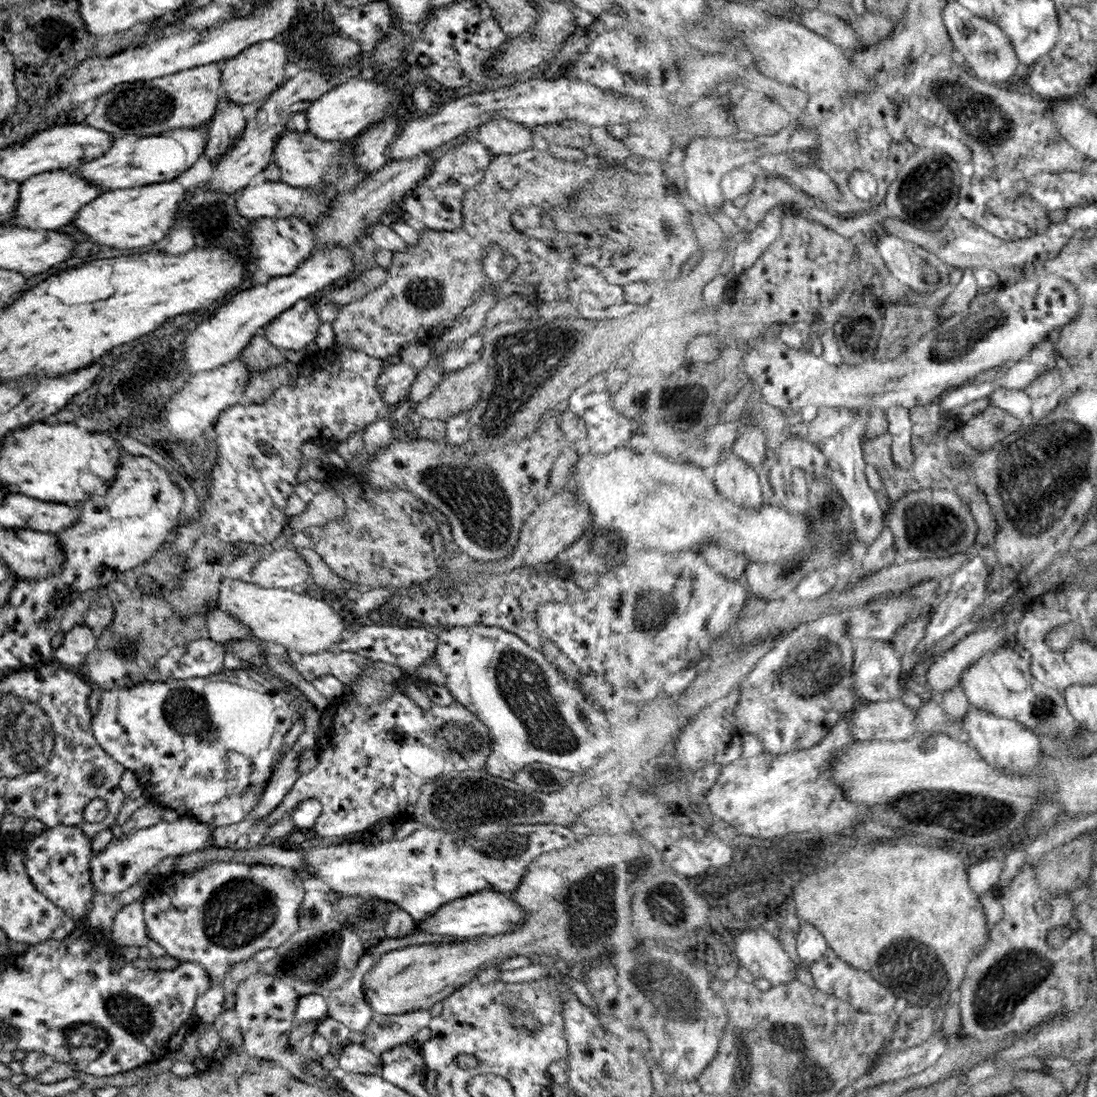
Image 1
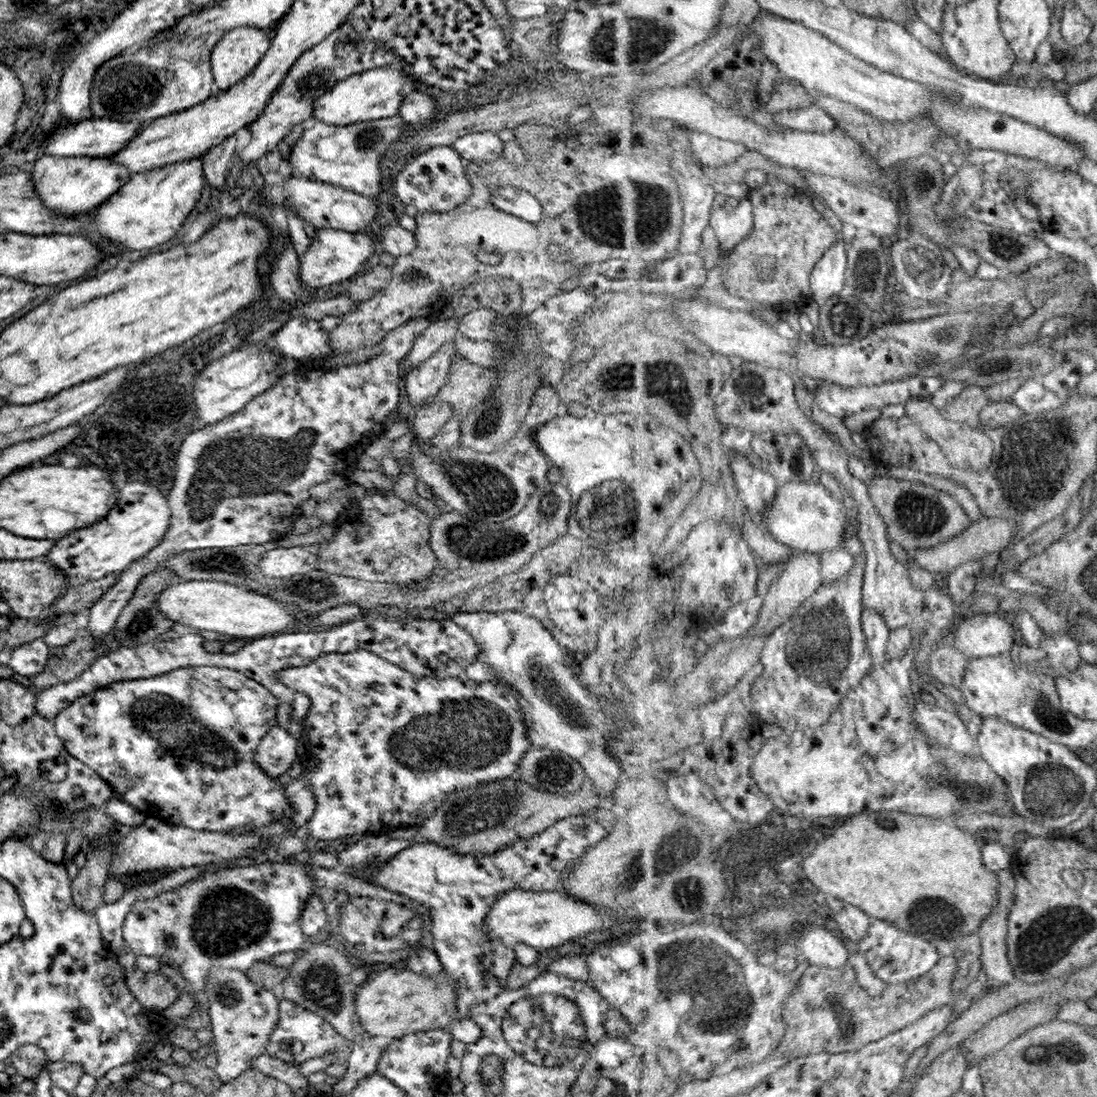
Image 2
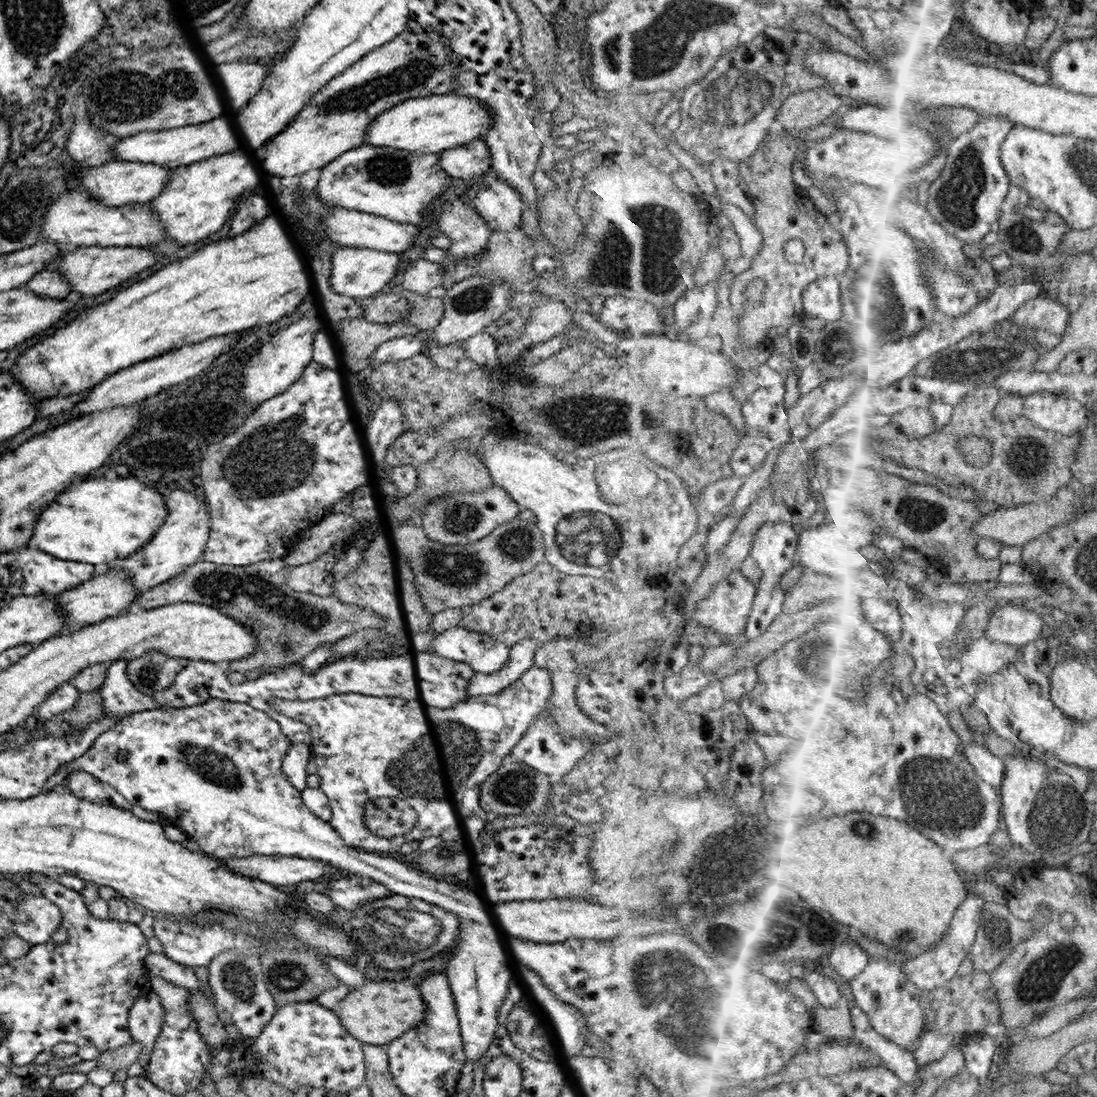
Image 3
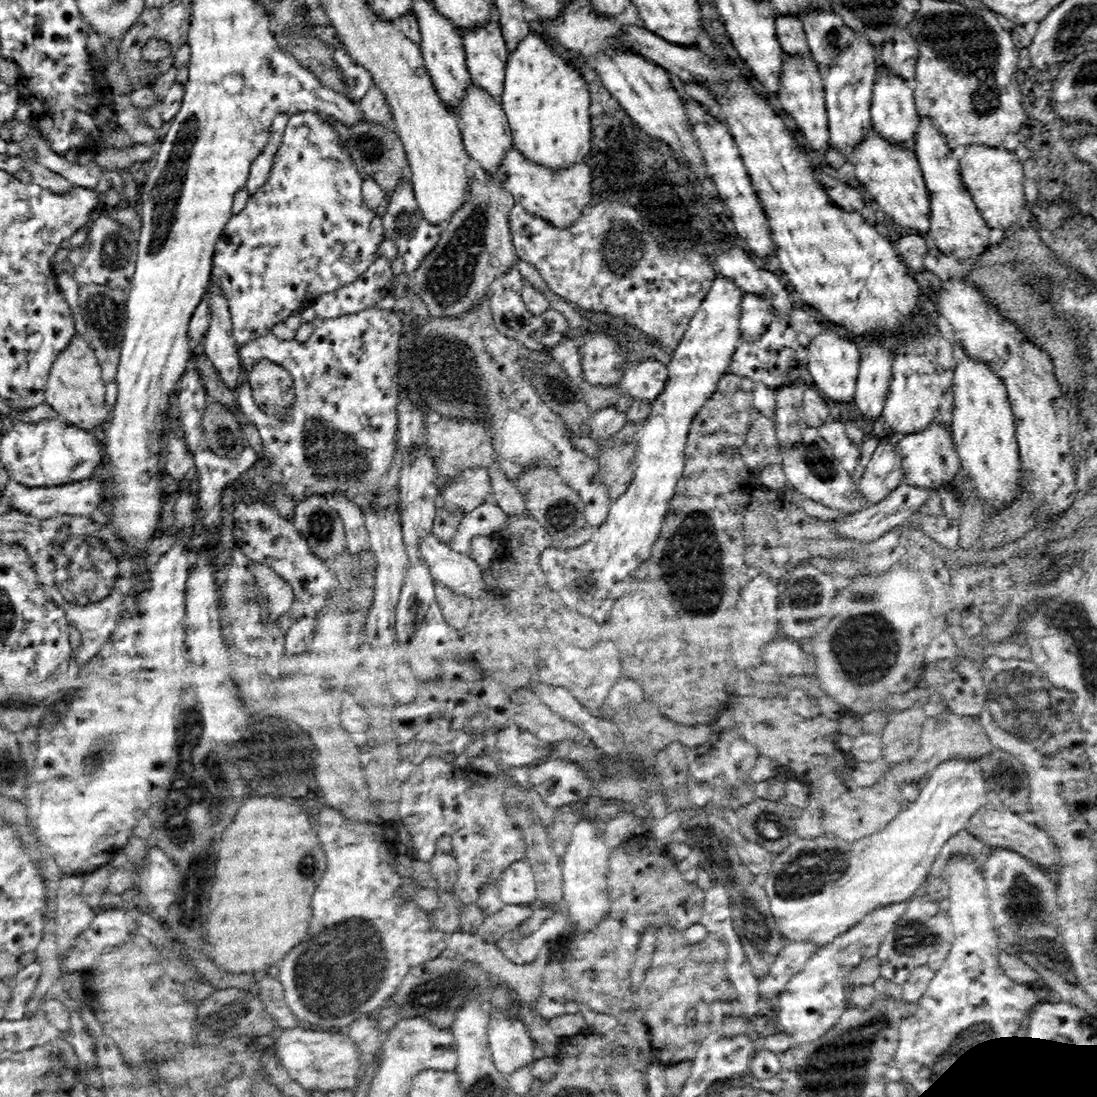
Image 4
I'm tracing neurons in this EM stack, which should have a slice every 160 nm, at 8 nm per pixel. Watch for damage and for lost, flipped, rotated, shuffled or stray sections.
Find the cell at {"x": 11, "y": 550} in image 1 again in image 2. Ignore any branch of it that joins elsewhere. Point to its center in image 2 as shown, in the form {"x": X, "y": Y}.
{"x": 28, "y": 586}

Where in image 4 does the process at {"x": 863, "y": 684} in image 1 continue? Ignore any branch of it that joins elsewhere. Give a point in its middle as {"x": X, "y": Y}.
{"x": 517, "y": 888}

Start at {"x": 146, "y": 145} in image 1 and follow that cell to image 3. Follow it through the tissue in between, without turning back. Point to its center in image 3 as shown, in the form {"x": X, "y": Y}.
{"x": 350, "y": 22}

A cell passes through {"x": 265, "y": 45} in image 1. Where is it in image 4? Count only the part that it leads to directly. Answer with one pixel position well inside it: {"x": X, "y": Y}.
{"x": 994, "y": 178}

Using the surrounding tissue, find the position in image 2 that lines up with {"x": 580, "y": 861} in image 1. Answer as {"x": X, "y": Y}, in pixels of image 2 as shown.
{"x": 606, "y": 859}

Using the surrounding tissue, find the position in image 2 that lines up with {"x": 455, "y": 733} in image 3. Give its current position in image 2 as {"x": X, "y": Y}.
{"x": 481, "y": 710}

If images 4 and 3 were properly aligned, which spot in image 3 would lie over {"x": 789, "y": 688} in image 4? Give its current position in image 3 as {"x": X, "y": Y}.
{"x": 710, "y": 338}

